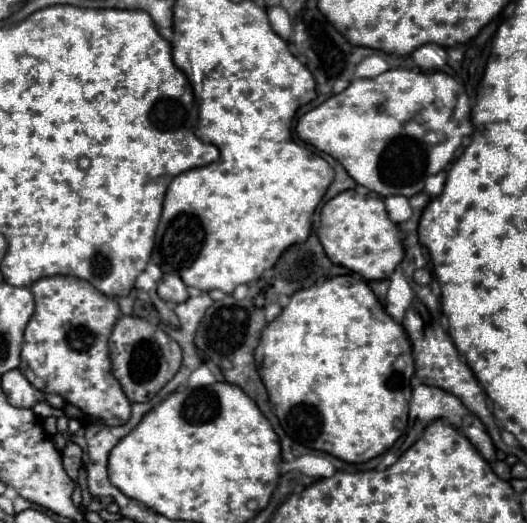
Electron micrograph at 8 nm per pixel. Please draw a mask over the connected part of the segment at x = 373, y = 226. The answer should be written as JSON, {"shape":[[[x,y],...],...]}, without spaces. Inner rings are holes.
{"shape":[[[351,189],[339,193],[323,205],[317,237],[335,265],[361,275],[365,281],[389,279],[405,253],[399,227],[387,217],[385,201],[375,195],[359,195]]]}

